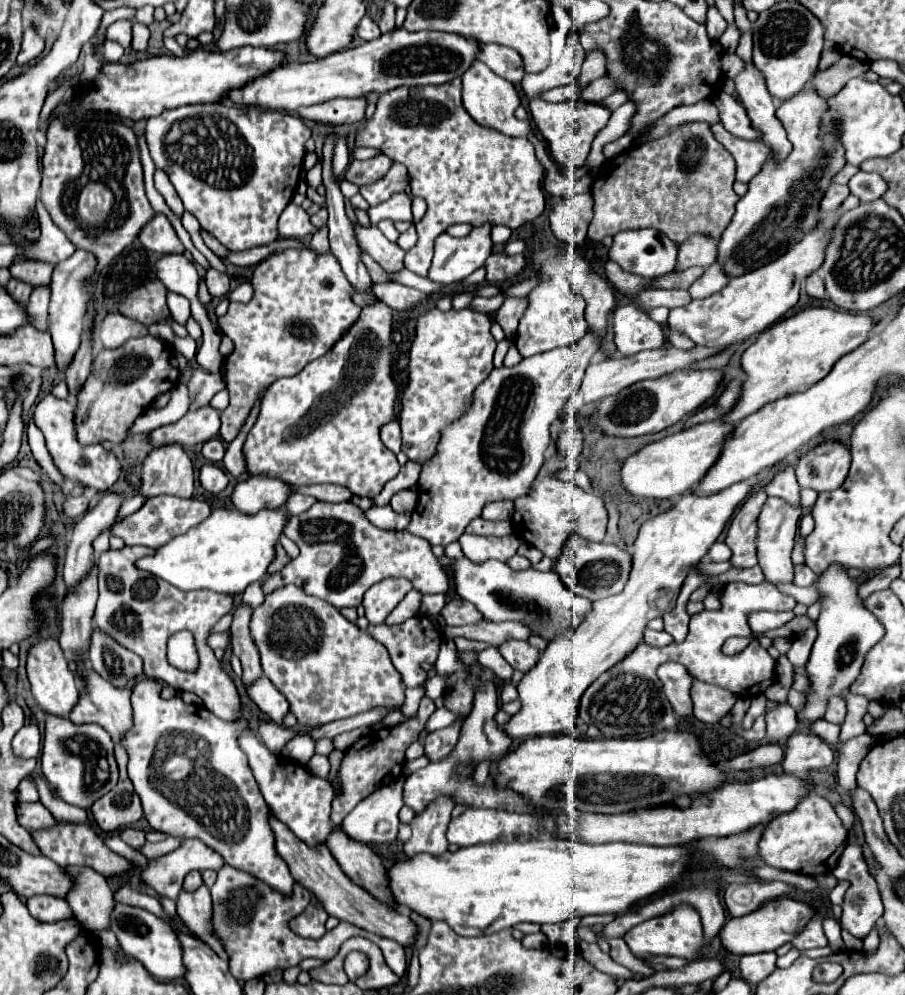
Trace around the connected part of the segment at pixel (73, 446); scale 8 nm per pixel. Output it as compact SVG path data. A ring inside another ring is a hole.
M45 395L37 405L35 405L35 423L45 435L47 449L53 455L53 461L57 469L67 477L67 479L77 479L85 487L91 487L95 491L107 491L121 475L121 459L115 451L109 451L99 445L77 445L75 433L73 433L73 405L67 399L57 399L55 395Z

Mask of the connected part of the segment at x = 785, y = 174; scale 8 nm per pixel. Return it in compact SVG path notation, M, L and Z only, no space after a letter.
M813 91L797 93L777 109L783 121L793 151L785 161L769 159L761 173L749 181L749 191L739 199L733 221L721 235L717 247L717 261L723 265L727 277L741 277L769 261L775 261L793 241L817 225L817 211L831 179L845 165L845 149L837 137L829 137L821 129L821 105L825 99Z

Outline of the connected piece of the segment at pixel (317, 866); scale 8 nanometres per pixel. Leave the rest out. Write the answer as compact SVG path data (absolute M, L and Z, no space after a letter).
M271 815L271 827L275 831L277 851L287 861L293 873L293 879L299 881L305 889L309 889L329 915L341 921L347 921L351 925L357 925L365 931L377 933L381 937L399 941L403 947L409 947L409 937L413 937L413 925L409 925L407 915L401 915L399 911L393 911L387 905L381 905L375 897L371 897L359 885L355 885L343 873L343 869L339 867L339 863L335 861L329 849L309 849L303 841L297 841L297 837L291 837L289 829L285 829L285 825L281 825L281 821L277 821L273 815Z

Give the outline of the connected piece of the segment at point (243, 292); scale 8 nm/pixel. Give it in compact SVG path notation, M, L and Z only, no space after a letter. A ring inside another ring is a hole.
M241 283L235 291L229 293L229 299L231 301L239 301L239 303L249 303L253 297L253 287L251 283Z

